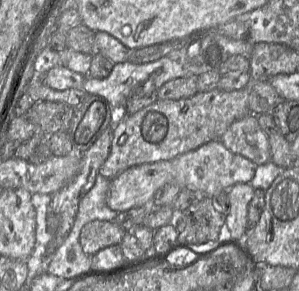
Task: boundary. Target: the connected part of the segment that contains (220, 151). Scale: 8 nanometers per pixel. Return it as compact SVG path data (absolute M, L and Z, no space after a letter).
M220 140L208 142L199 148L172 160L131 167L110 180L107 205L117 213L143 207L153 202L156 193L168 184L188 189L200 197L214 199L239 183L249 183L255 176L257 165L229 151Z

